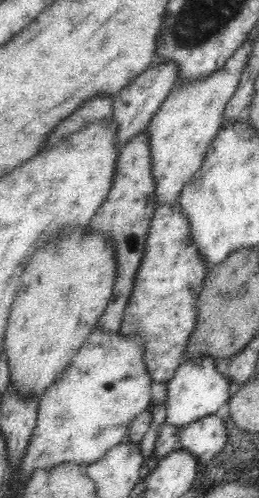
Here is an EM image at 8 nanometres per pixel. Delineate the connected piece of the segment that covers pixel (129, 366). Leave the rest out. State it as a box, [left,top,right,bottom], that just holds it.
[18,329,151,482]

